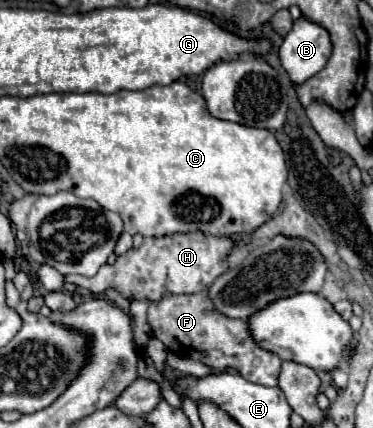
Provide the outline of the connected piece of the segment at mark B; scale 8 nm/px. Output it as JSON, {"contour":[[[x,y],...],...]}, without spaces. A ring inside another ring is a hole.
{"contour":[[[301,16],[293,22],[291,32],[283,38],[279,58],[291,82],[303,84],[325,68],[331,50],[333,44],[329,32],[323,26]]]}

